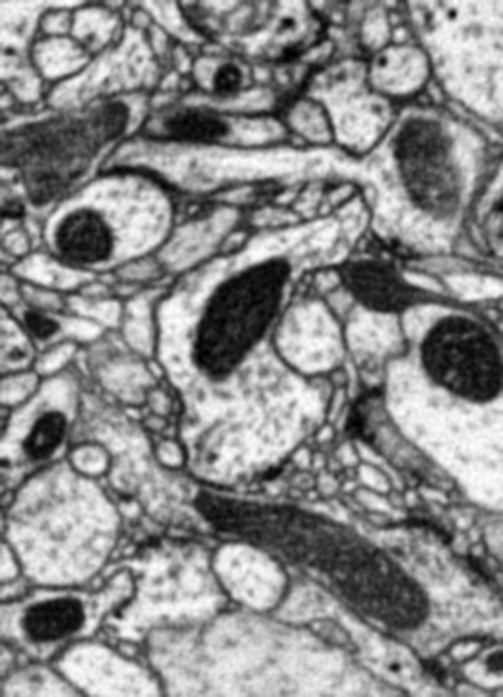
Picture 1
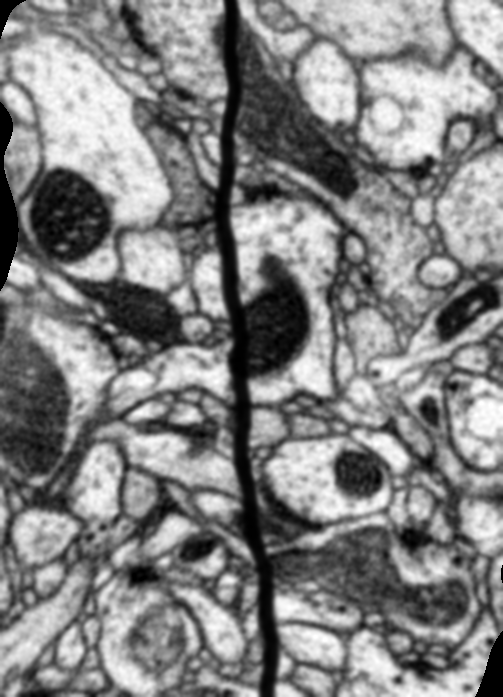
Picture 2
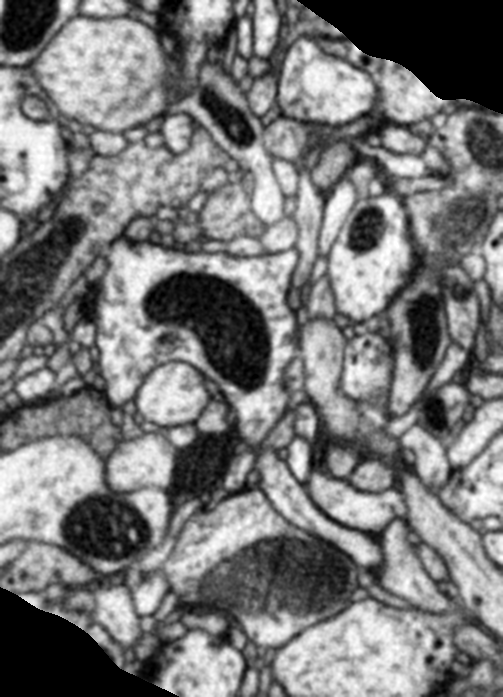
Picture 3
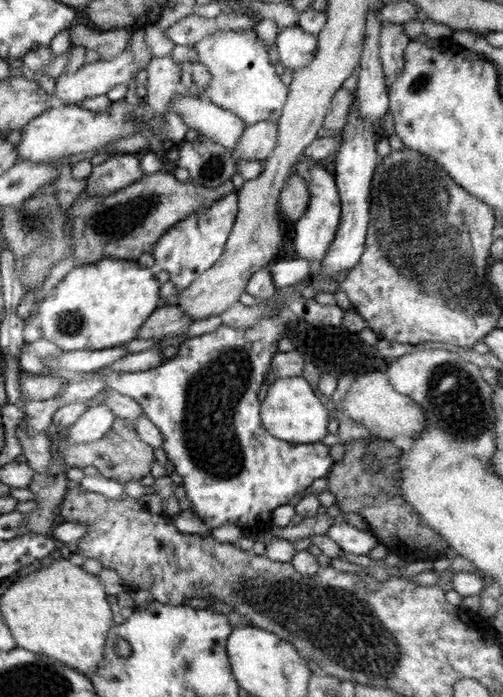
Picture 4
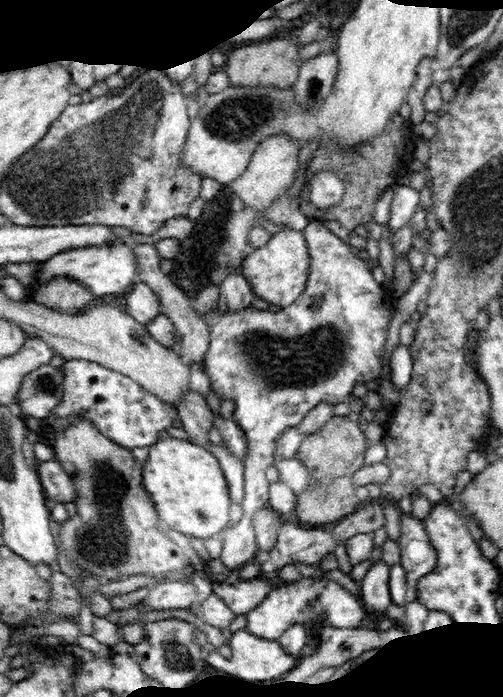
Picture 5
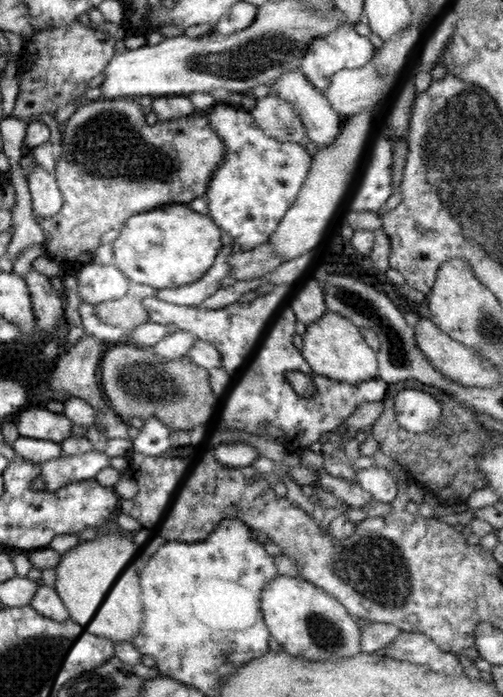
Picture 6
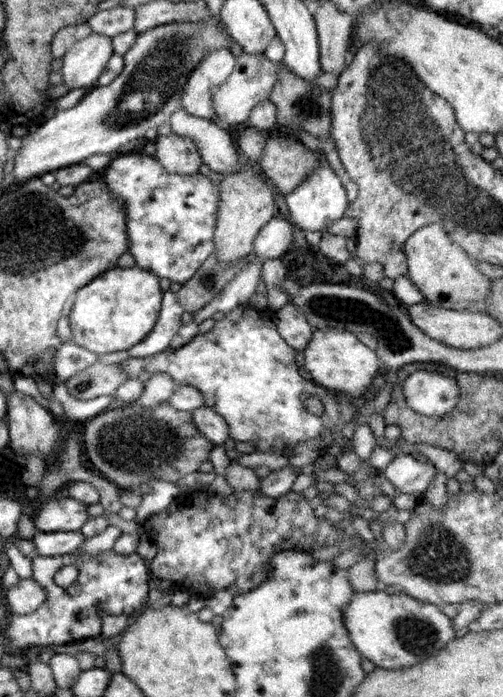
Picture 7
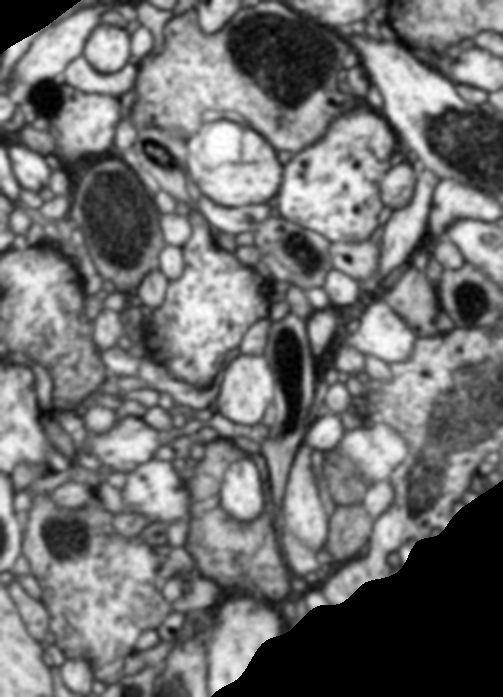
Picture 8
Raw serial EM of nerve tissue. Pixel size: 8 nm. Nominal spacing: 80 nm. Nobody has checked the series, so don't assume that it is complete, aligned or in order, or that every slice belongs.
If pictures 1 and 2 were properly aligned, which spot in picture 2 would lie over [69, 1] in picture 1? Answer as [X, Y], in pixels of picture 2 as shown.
[290, 692]

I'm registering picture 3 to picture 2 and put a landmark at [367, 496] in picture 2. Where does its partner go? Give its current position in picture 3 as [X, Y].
[389, 215]

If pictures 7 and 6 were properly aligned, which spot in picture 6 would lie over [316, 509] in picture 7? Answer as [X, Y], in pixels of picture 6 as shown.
[275, 487]

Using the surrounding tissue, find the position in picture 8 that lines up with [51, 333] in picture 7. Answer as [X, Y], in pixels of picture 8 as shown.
[191, 103]

